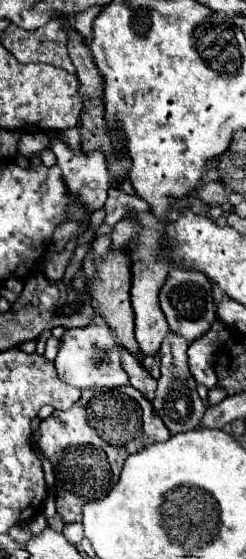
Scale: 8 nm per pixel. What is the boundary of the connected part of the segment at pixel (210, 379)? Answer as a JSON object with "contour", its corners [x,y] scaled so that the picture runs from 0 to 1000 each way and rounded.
{"contour":[[[874,574],[866,585],[801,610],[768,617],[768,657],[801,685],[866,696],[882,689],[874,674],[874,631],[931,606],[931,589],[898,574]]]}

